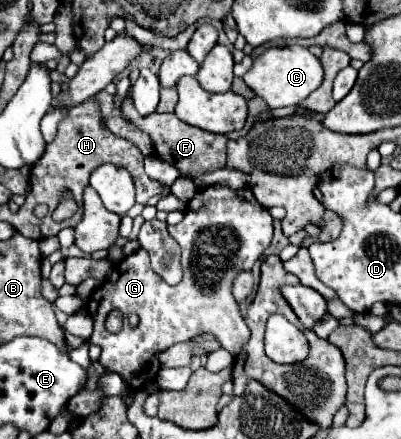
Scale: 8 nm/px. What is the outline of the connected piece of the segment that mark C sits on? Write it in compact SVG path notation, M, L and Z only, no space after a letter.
M272 46L254 60L252 68L244 76L244 82L254 90L254 94L264 98L270 108L286 108L304 102L322 84L322 78L324 78L322 64L308 48Z

